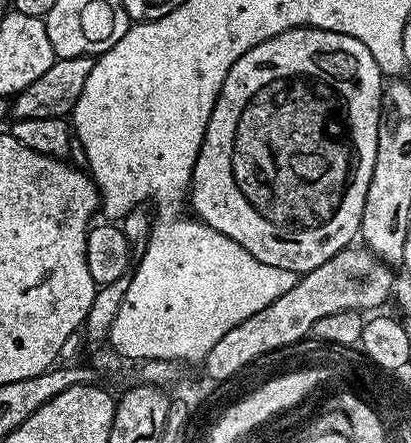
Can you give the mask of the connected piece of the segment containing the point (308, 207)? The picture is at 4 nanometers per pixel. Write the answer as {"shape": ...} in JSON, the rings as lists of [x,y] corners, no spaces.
{"shape":[[[333,28],[322,29],[285,30],[275,38],[257,42],[252,49],[244,52],[244,56],[240,56],[240,60],[236,60],[236,64],[232,64],[222,90],[218,93],[214,111],[210,113],[202,146],[194,159],[194,176],[188,195],[189,205],[199,214],[195,215],[205,225],[240,244],[252,256],[256,256],[256,260],[269,266],[284,268],[295,276],[320,268],[320,264],[332,260],[332,256],[353,243],[350,242],[353,238],[359,237],[368,184],[372,180],[372,168],[376,164],[378,128],[382,121],[384,75],[372,52],[368,52],[368,48],[359,38],[353,38],[350,34],[339,34]]]}

